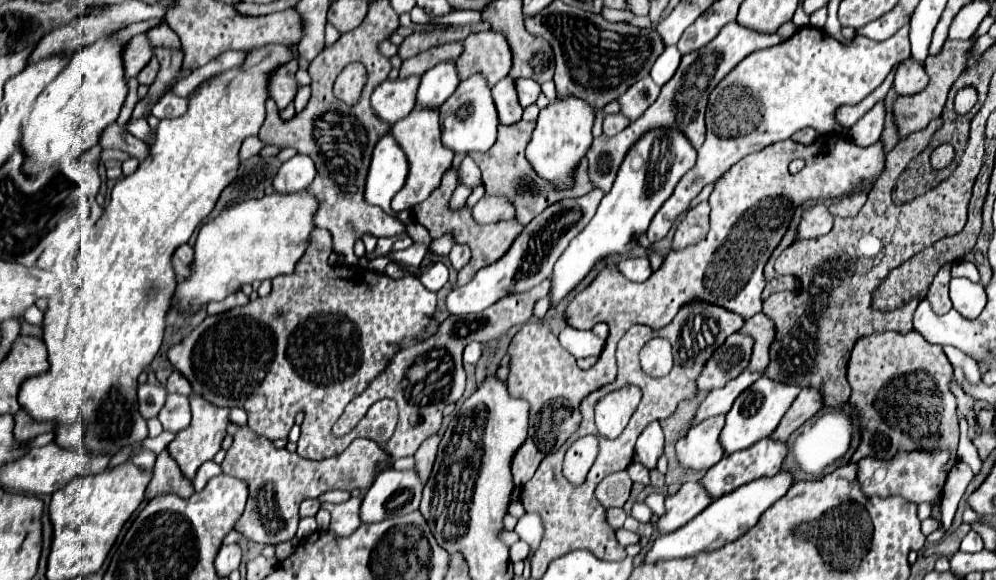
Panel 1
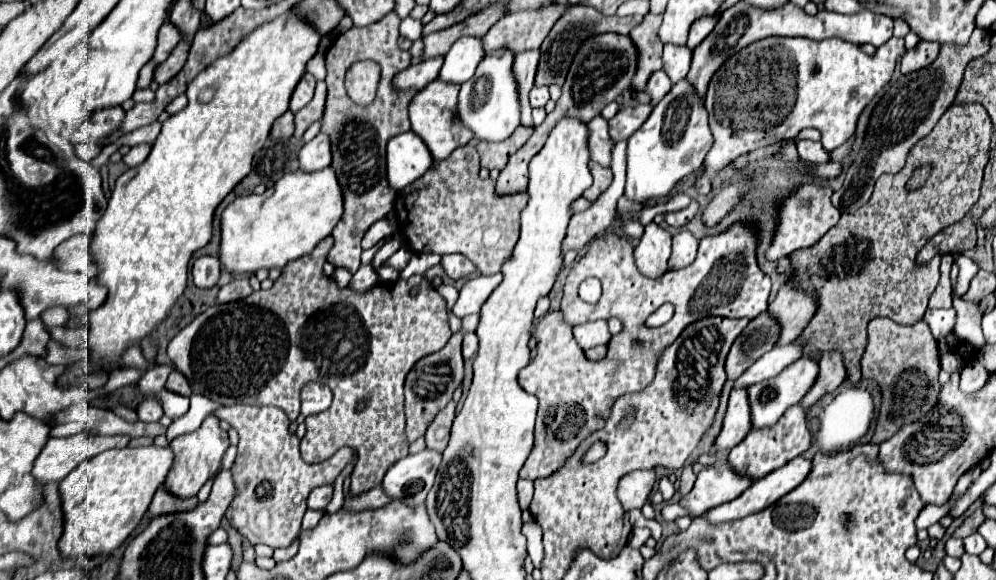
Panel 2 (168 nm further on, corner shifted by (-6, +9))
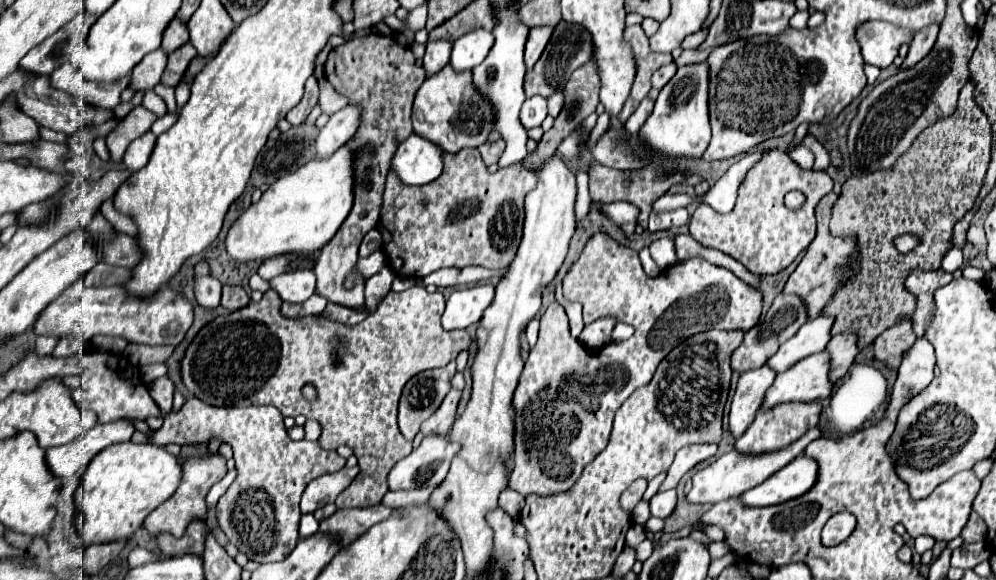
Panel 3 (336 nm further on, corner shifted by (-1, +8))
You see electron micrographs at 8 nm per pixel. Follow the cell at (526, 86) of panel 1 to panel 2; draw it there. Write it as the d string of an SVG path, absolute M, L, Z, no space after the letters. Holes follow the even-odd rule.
M533 86L531 90L531 106L545 106L549 100L549 90L545 86Z

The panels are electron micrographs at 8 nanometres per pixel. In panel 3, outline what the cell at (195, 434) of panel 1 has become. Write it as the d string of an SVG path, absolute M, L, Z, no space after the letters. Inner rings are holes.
M214 453L202 459L188 459L186 463L182 463L182 471L184 477L178 491L144 519L144 527L152 537L158 537L160 533L170 533L176 539L180 539L192 521L206 521L206 495L210 487L226 475L226 461L218 453Z

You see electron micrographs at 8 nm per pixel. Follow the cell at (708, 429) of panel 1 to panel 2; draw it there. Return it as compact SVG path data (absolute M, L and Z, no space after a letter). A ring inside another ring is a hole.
M733 390L729 396L727 412L721 424L721 432L713 442L713 452L727 452L737 446L751 430L747 390Z

